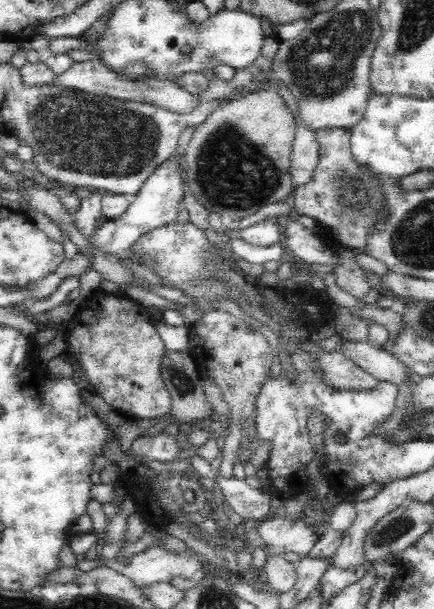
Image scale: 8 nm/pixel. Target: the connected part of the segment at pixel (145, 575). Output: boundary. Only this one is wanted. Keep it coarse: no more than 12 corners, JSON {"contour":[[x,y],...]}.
{"contour":[[146,547],[128,564],[104,555],[103,565],[129,577],[138,589],[173,577],[192,580],[200,554],[176,555]]}

